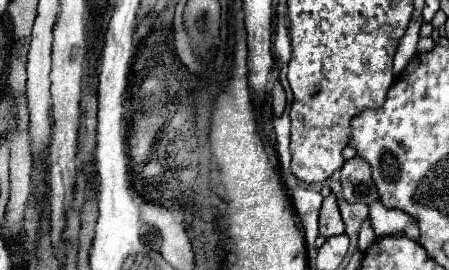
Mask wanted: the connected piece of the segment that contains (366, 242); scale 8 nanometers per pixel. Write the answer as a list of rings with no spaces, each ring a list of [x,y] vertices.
[[[365,221],[363,227],[361,227],[361,231],[359,231],[359,249],[365,253],[373,241],[375,241],[375,233],[373,233],[369,221]]]

